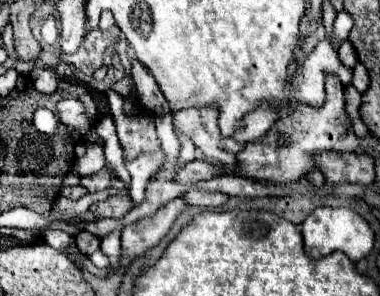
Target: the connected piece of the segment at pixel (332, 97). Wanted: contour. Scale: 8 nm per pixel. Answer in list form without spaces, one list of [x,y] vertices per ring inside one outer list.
[[[329,76],[327,80],[327,100],[323,108],[295,108],[289,116],[279,118],[271,130],[265,134],[263,142],[249,142],[237,154],[237,170],[235,174],[243,174],[255,180],[269,180],[275,184],[295,184],[305,178],[309,172],[319,170],[313,154],[323,150],[333,152],[353,152],[359,154],[359,138],[353,132],[351,118],[345,110],[345,86],[337,80],[337,76]]]

